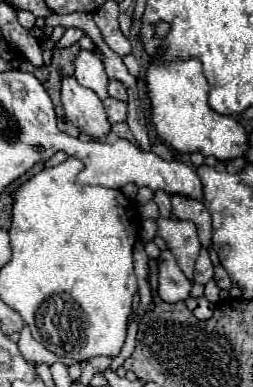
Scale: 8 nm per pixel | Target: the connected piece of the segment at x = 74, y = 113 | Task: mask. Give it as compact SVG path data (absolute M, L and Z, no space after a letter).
M74 76L62 80L62 104L66 118L92 140L106 142L112 124L106 118L102 100L88 88L82 88Z

